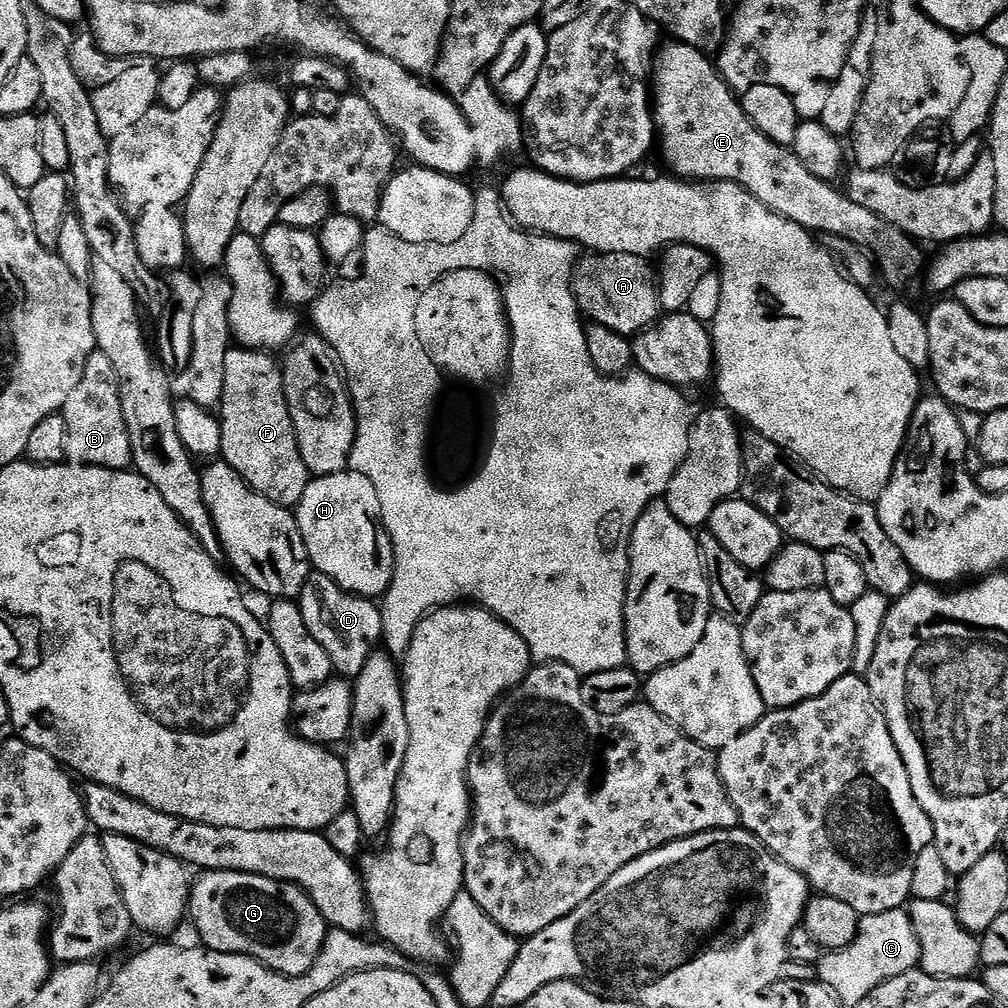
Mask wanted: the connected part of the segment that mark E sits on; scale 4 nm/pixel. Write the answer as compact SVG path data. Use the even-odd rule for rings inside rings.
M679 42L668 43L672 44L665 43L654 57L654 119L658 148L664 151L664 160L676 171L673 173L677 177L689 182L725 180L740 184L750 194L754 194L754 198L758 198L762 206L785 216L790 222L798 222L798 226L809 232L825 232L825 237L841 236L854 242L871 255L878 265L883 283L885 280L892 288L904 288L919 272L921 275L926 260L916 253L917 241L878 214L870 214L866 206L858 206L858 202L850 199L841 189L839 192L835 183L814 178L814 174L810 174L810 170L802 166L791 147L775 144L773 140L766 138L766 134L762 134L752 125L750 118L746 118L743 103L720 76L717 65L711 59L708 61L701 49Z

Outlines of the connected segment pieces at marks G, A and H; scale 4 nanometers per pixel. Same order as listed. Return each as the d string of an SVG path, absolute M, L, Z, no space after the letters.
M205 872L195 877L188 898L190 920L196 923L199 943L215 952L229 952L239 956L252 956L283 976L301 976L314 966L318 954L328 937L328 925L324 923L318 906L296 884L287 884L274 878L245 872Z
M634 254L585 255L577 263L570 281L576 307L591 323L601 324L629 338L635 337L662 316L658 280L653 265L651 268L648 263L645 257Z
M345 470L309 479L294 515L311 567L355 596L383 597L392 581L392 539L380 517L378 490L366 474Z

